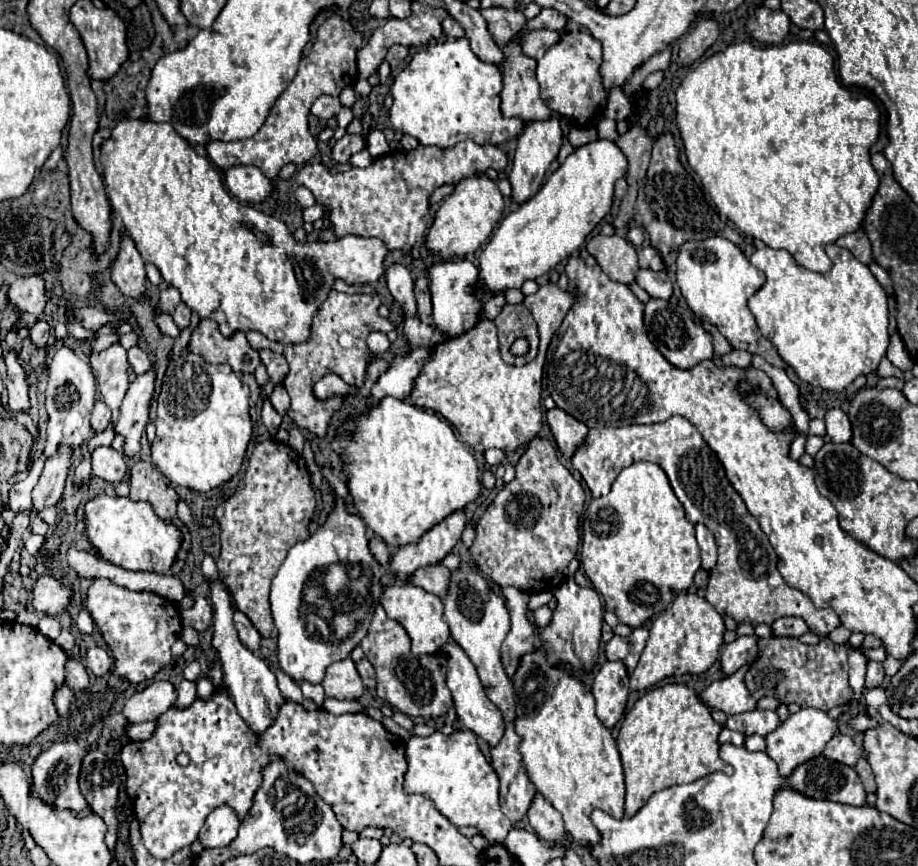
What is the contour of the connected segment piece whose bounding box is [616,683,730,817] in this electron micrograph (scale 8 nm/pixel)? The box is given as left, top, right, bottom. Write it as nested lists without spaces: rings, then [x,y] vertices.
[[[668,683],[640,697],[624,715],[620,735],[616,739],[624,765],[624,815],[634,817],[652,793],[666,787],[692,783],[720,769],[730,773],[730,767],[718,755],[720,731],[722,725],[712,719],[710,709],[686,685]]]

